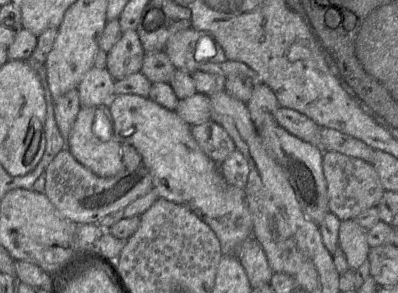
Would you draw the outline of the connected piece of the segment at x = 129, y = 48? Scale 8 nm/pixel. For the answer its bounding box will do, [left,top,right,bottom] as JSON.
[106,30,145,80]

